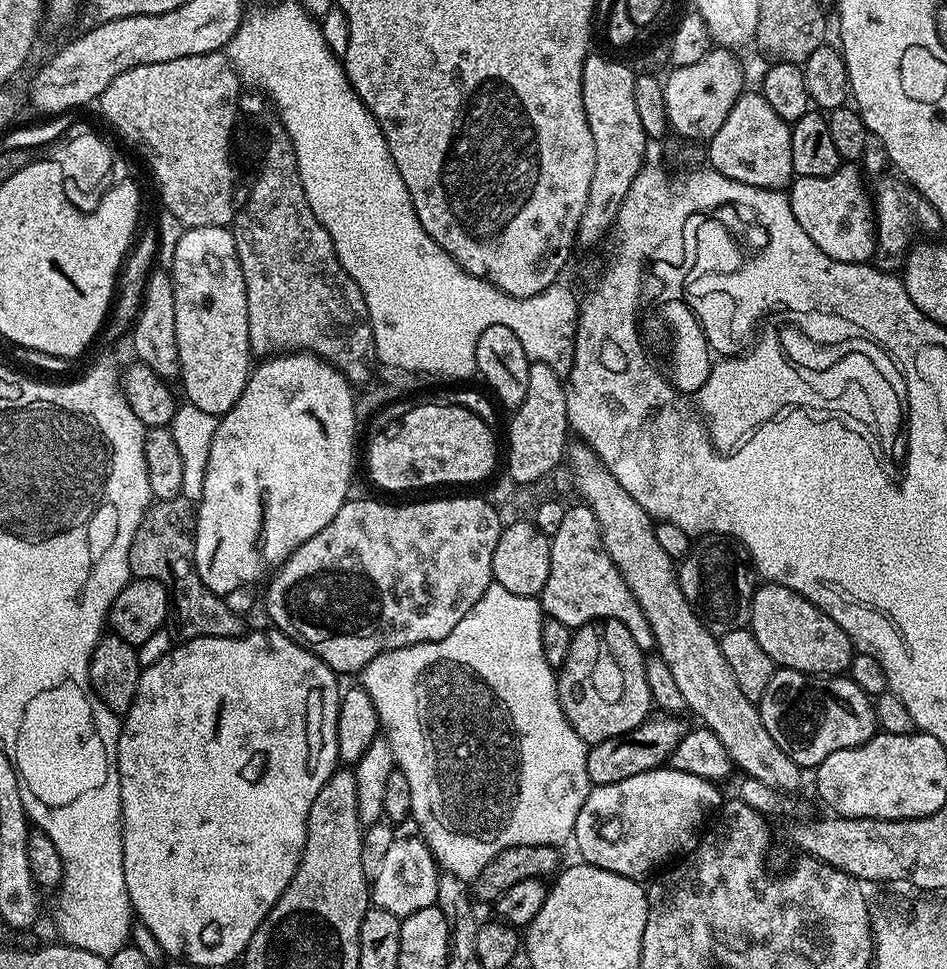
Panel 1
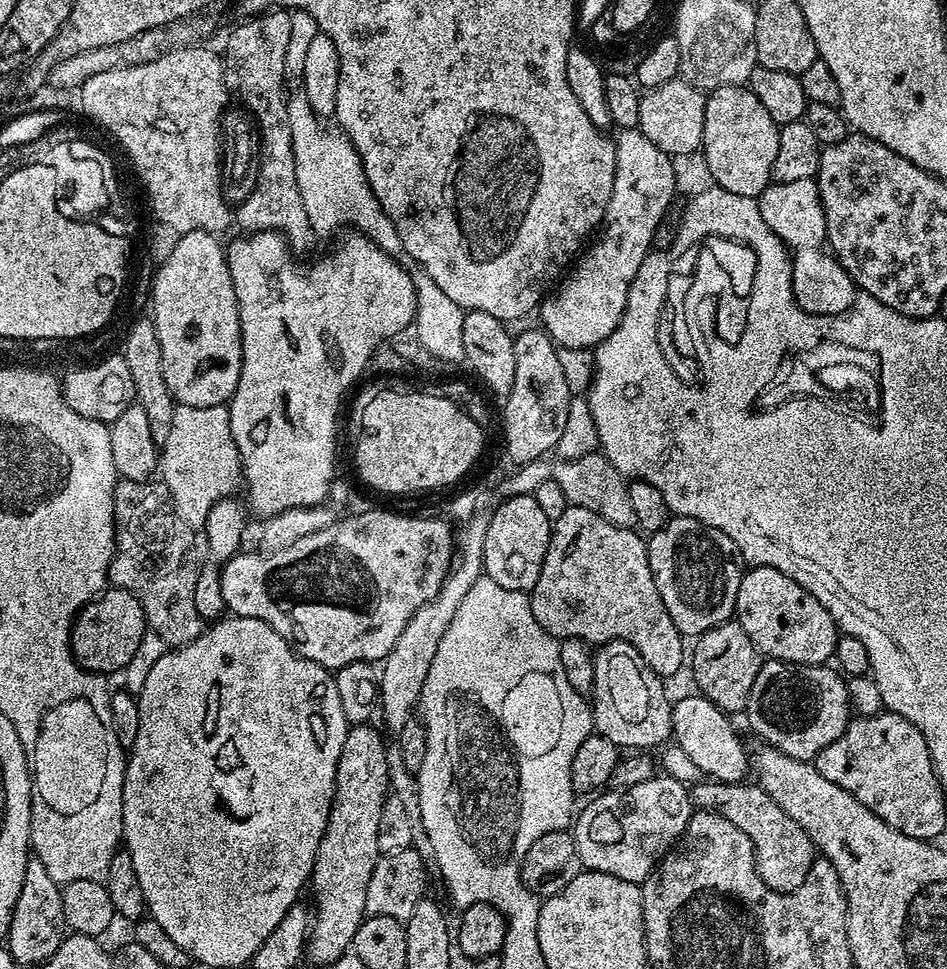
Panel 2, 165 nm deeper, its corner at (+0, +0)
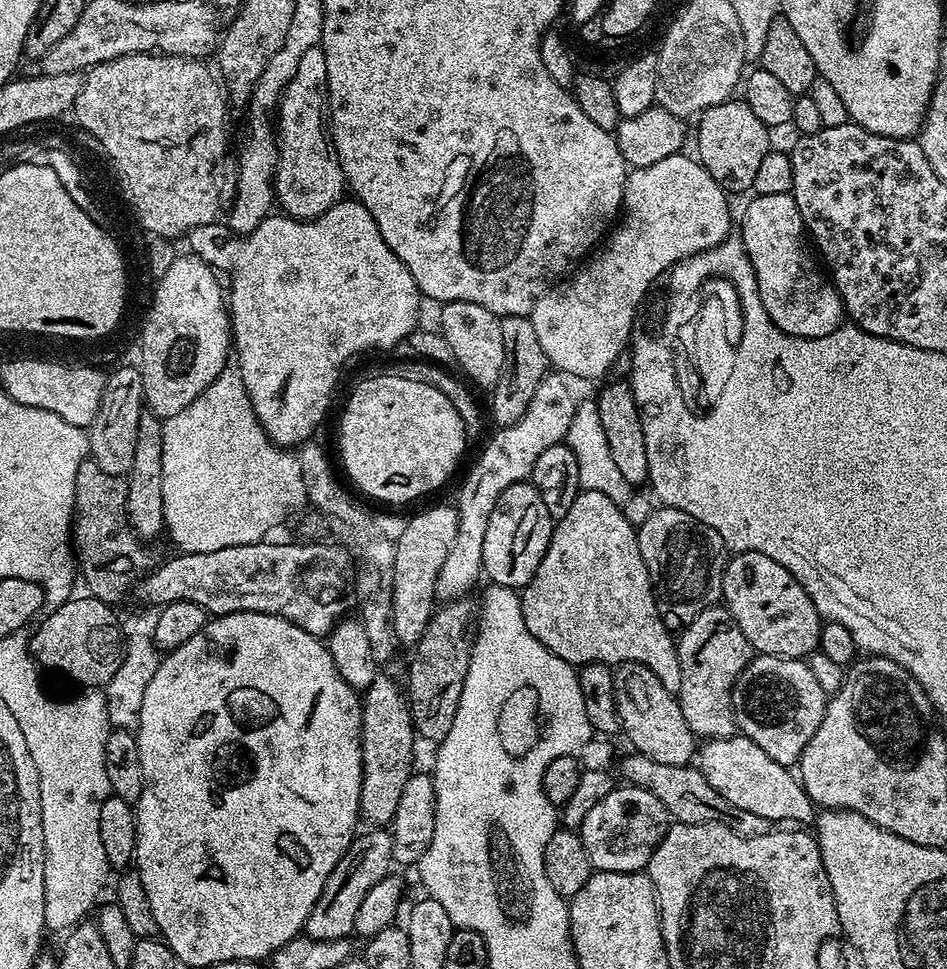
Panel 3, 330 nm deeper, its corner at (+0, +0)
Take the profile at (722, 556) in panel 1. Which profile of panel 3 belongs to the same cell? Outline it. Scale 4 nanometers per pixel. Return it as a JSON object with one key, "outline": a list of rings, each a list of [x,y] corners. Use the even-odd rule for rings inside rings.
{"outline":[[[660,506],[636,528],[636,537],[638,550],[642,550],[652,579],[660,616],[668,629],[683,629],[685,624],[698,618],[702,610],[715,608],[721,603],[726,549],[722,538],[718,538],[710,526],[690,514],[682,514],[682,510]]]}

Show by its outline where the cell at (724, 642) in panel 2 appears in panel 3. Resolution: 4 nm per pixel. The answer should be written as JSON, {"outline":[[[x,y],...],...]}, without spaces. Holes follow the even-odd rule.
{"outline":[[[717,606],[702,610],[698,618],[685,624],[676,640],[678,666],[682,666],[682,682],[678,699],[682,718],[690,726],[692,735],[704,740],[717,740],[737,735],[736,715],[732,709],[732,687],[746,670],[754,649],[734,622],[727,607]]]}

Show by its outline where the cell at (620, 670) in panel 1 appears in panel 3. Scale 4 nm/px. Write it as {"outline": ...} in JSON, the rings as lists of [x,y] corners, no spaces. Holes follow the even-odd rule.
{"outline":[[[641,664],[615,665],[612,677],[614,678],[614,702],[618,710],[618,718],[623,735],[628,735],[628,740],[635,751],[646,758],[654,758],[654,762],[663,762],[665,766],[682,766],[697,755],[698,740],[692,735],[690,726],[686,726],[686,718],[682,718],[679,699],[658,682],[658,678],[646,666]]]}

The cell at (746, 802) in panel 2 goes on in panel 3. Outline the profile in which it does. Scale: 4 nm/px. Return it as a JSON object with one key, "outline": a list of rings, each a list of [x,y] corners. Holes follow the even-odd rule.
{"outline":[[[633,751],[631,755],[626,757],[625,760],[623,757],[618,764],[621,774],[628,779],[625,781],[633,788],[641,788],[650,794],[654,794],[654,798],[658,798],[658,802],[662,802],[662,806],[668,811],[669,817],[673,821],[681,824],[725,824],[730,830],[734,830],[743,836],[761,836],[773,831],[773,821],[758,818],[758,814],[750,814],[750,810],[733,808],[730,802],[726,802],[726,798],[722,798],[722,794],[718,794],[718,790],[714,790],[714,786],[710,786],[710,782],[706,782],[706,778],[701,774],[699,767],[689,766],[688,764],[665,766],[663,762],[654,762],[654,758],[646,758],[637,751]]]}

